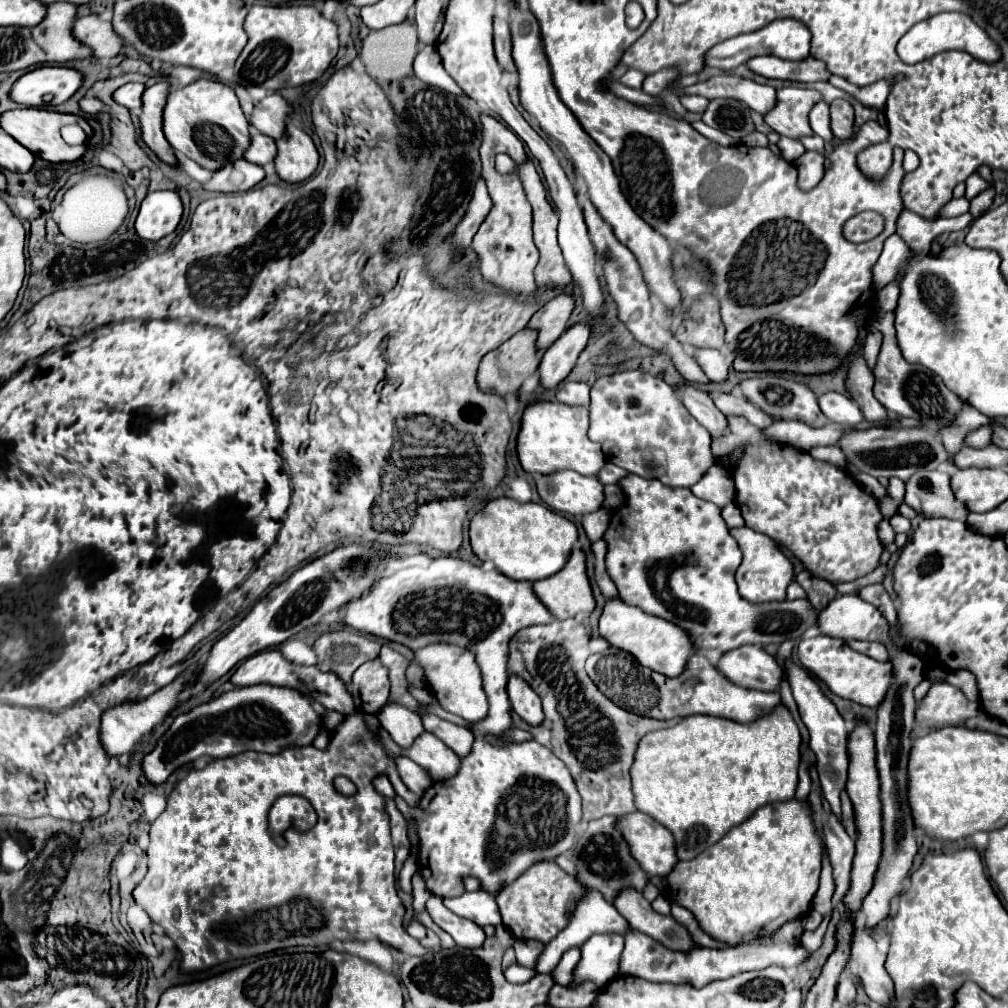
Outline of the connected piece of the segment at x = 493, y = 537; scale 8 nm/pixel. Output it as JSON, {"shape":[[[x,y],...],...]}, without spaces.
{"shape":[[[496,498],[480,510],[470,522],[470,544],[482,565],[478,568],[490,572],[498,570],[512,580],[544,580],[558,574],[578,540],[578,528],[562,514],[544,504],[522,504],[512,498]]]}

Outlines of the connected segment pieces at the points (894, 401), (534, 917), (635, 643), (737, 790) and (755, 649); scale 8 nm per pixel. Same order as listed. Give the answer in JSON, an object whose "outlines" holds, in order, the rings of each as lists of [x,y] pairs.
{"outlines":[[[[876,312],[870,322],[874,328],[878,328],[884,334],[882,350],[878,356],[878,364],[874,368],[874,396],[876,400],[888,410],[888,414],[894,416],[908,416],[920,422],[922,428],[928,428],[930,432],[940,432],[942,428],[948,428],[956,416],[962,410],[962,400],[956,398],[942,382],[940,376],[930,372],[924,366],[918,364],[908,364],[900,348],[896,344],[896,330],[894,330],[894,312]]],[[[540,862],[532,864],[528,872],[498,890],[496,902],[503,924],[514,932],[516,939],[532,939],[547,944],[568,926],[572,908],[580,902],[580,892],[584,892],[584,888],[580,888],[580,882],[574,876],[566,874],[554,862]]],[[[620,598],[606,602],[604,612],[600,616],[600,634],[612,646],[630,652],[632,656],[636,656],[636,660],[640,664],[644,664],[646,668],[652,668],[654,672],[660,672],[668,678],[680,676],[686,670],[688,658],[694,654],[694,644],[692,644],[688,632],[684,632],[676,624],[668,624],[662,618],[650,616],[636,606],[628,606]]],[[[786,706],[752,724],[738,724],[716,716],[688,716],[672,728],[648,732],[640,740],[630,768],[636,810],[652,816],[674,834],[678,860],[692,860],[716,844],[728,830],[748,820],[758,808],[794,798],[800,742],[800,730]]],[[[746,644],[722,654],[722,658],[718,660],[718,668],[728,680],[742,688],[776,692],[782,684],[780,664],[760,646]]]]}

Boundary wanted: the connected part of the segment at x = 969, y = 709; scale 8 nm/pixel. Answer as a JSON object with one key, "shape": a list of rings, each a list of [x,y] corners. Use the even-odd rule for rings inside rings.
{"shape":[[[948,682],[932,684],[924,700],[916,708],[916,728],[942,728],[942,726],[962,726],[964,720],[980,714],[978,702],[968,702],[966,696],[950,686]]]}

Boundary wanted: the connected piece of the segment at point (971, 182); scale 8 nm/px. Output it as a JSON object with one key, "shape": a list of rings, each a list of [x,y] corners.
{"shape":[[[978,174],[968,176],[968,180],[966,180],[966,198],[972,200],[972,198],[978,196],[980,192],[984,192],[986,188],[990,188],[990,182],[986,182],[984,178],[980,178]]]}

